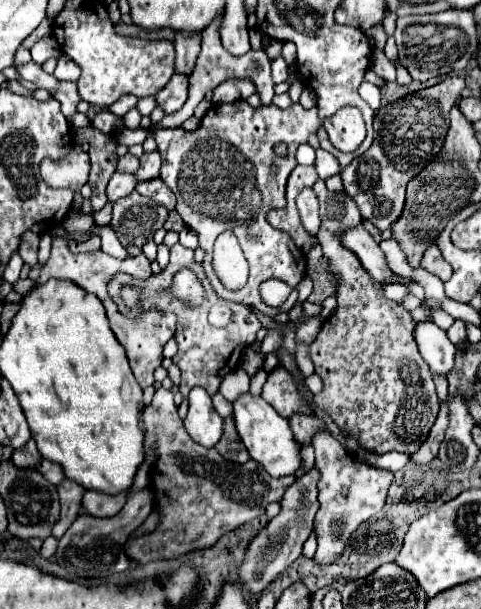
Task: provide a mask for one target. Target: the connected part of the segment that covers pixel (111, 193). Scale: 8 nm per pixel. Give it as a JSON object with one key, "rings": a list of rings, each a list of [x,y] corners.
{"rings":[[[115,173],[107,185],[107,197],[111,203],[115,203],[117,199],[129,195],[137,185],[137,179],[135,175],[129,175],[129,173]]]}

